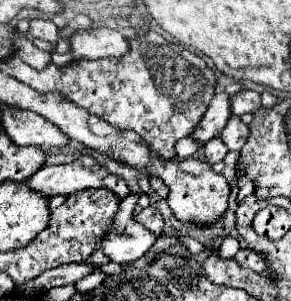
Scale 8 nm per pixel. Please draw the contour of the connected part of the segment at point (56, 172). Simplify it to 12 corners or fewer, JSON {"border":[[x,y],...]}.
{"border":[[91,155],[43,165],[25,185],[45,197],[87,187],[129,195],[127,183]]}

